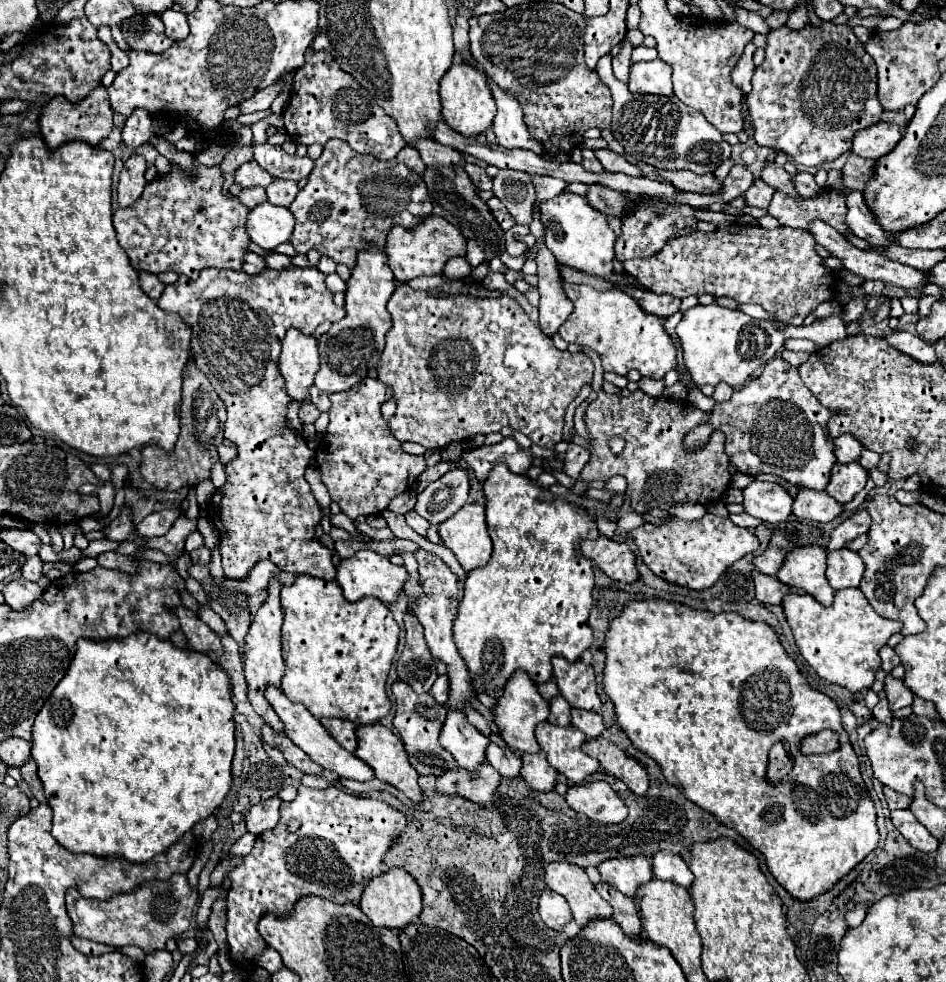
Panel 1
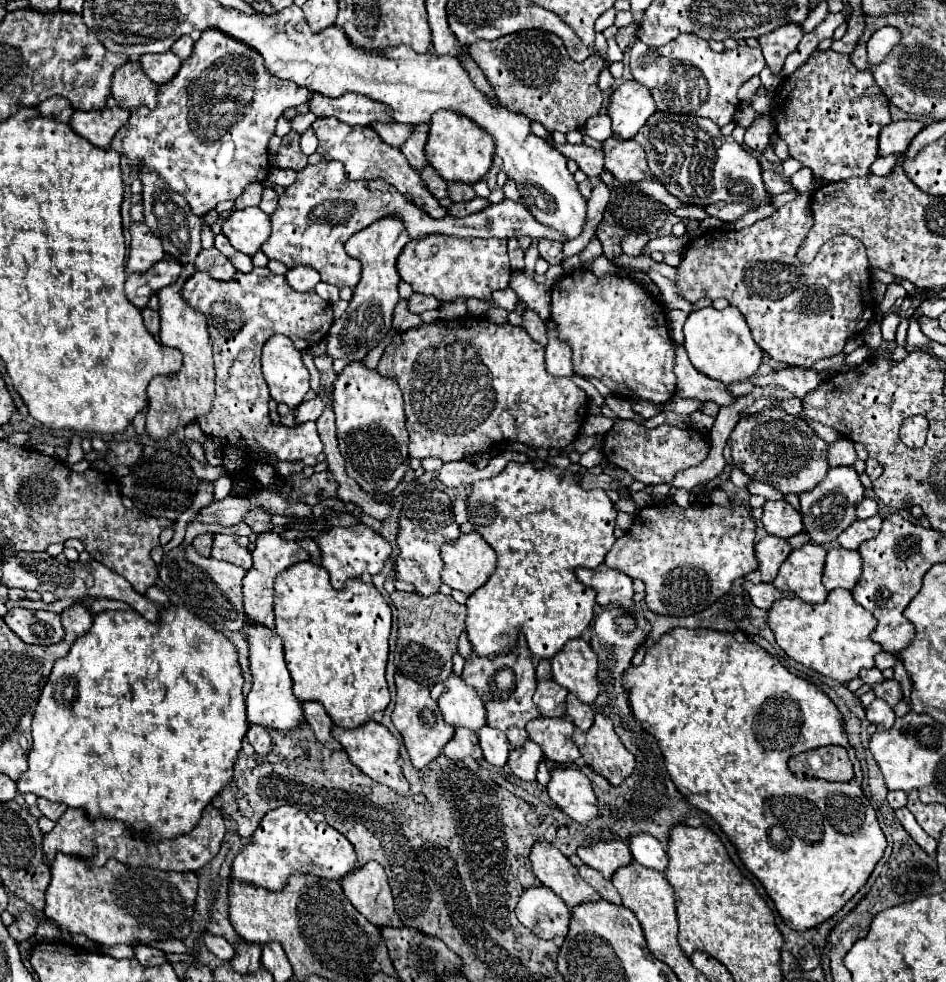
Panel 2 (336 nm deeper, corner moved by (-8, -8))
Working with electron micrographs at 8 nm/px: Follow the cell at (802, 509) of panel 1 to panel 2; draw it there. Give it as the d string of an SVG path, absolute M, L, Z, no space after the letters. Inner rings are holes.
M866 496L860 504L858 504L858 508L856 508L857 519L864 520L866 518L870 518L870 516L874 516L874 514L878 514L878 504L876 504L876 500L874 498L870 498L870 496Z

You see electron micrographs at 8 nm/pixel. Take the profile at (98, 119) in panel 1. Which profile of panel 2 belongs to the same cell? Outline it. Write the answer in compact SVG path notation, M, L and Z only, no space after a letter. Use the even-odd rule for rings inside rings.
M118 106L90 110L90 112L76 110L70 120L70 126L76 134L86 138L94 146L110 148L114 134L128 122L128 118L130 118L130 110Z

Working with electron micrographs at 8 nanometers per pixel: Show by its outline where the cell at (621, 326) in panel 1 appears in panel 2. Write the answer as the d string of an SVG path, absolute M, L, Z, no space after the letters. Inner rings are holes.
M574 270L550 290L552 292L552 322L558 328L558 338L570 344L574 356L574 372L594 376L622 398L642 398L652 404L668 402L676 392L674 376L674 342L666 328L666 310L636 280L628 276L594 276L592 270Z

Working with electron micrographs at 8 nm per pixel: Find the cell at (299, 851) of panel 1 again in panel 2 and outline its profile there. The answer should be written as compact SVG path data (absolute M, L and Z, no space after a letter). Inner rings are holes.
M280 806L262 818L252 842L234 858L232 876L276 892L286 886L290 874L314 874L328 880L342 880L356 866L356 852L338 830L324 822L312 822L298 806Z

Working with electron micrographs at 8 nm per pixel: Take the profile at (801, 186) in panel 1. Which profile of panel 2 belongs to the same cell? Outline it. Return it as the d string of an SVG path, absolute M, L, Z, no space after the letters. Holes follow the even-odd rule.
M764 170L764 184L766 184L768 192L772 192L772 196L790 190L790 182L782 174L778 174L774 170Z

